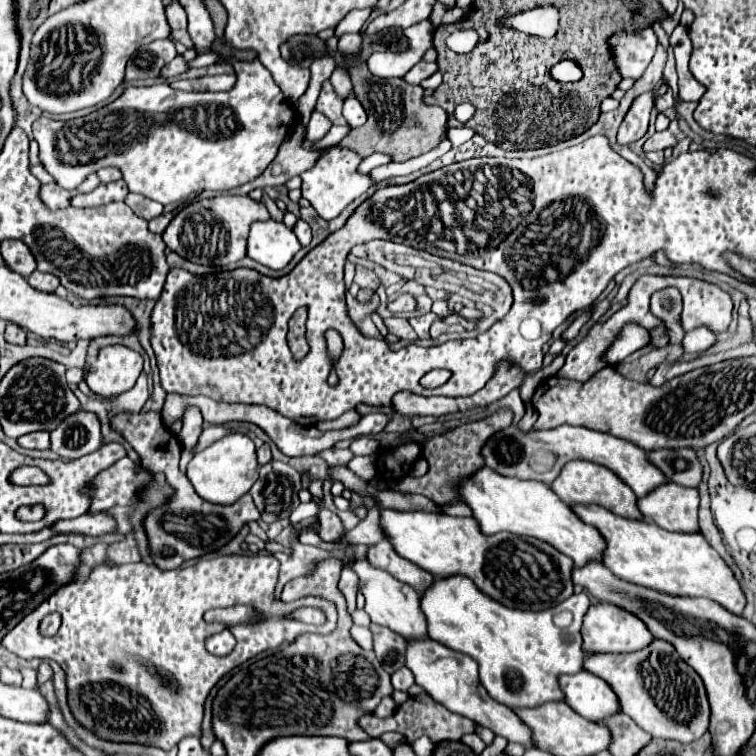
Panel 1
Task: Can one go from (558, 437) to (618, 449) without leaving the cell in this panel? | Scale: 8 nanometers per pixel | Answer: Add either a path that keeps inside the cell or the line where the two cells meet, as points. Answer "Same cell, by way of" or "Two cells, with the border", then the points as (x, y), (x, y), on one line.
Same cell, by way of (576, 444)

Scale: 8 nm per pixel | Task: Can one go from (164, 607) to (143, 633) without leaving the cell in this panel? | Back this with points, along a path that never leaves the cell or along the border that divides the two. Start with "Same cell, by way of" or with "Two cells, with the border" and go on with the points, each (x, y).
Same cell, by way of (157, 623)

